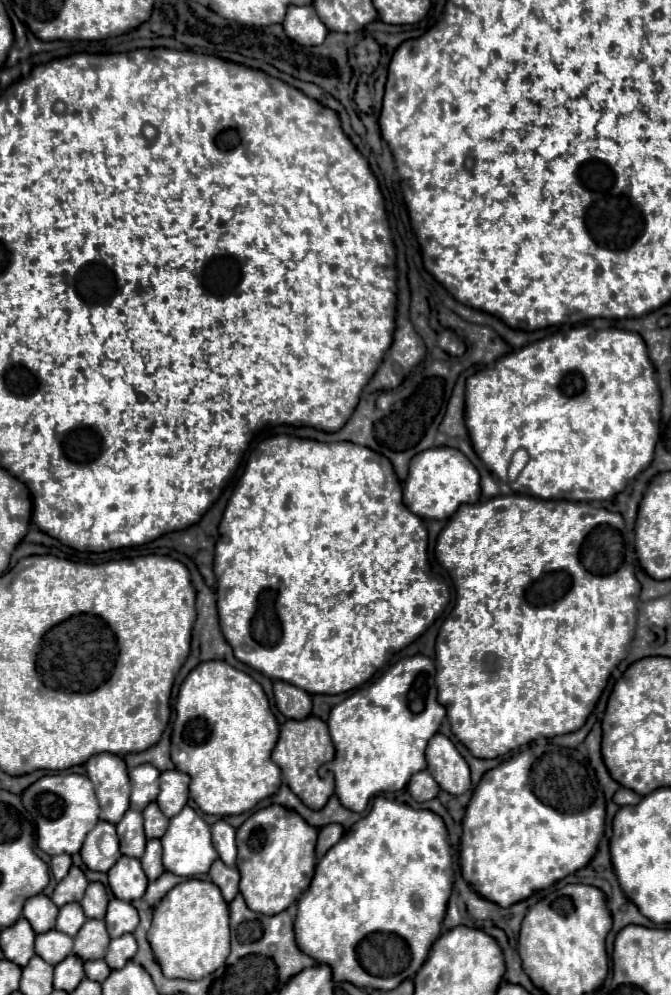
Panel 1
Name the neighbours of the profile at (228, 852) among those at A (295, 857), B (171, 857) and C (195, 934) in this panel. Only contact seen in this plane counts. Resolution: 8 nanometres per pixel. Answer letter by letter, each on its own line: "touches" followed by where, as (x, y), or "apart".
A: touches (236, 847)
B: touches (212, 843)
C: apart

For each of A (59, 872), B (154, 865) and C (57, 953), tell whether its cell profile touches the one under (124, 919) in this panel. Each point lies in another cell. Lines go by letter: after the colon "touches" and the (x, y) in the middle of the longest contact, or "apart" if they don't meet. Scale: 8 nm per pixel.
A: apart
B: apart
C: apart

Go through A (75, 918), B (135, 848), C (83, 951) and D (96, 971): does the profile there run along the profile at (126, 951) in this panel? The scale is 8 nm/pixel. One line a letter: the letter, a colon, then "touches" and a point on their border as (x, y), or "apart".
A: apart
B: apart
C: touches (107, 948)
D: touches (107, 964)

